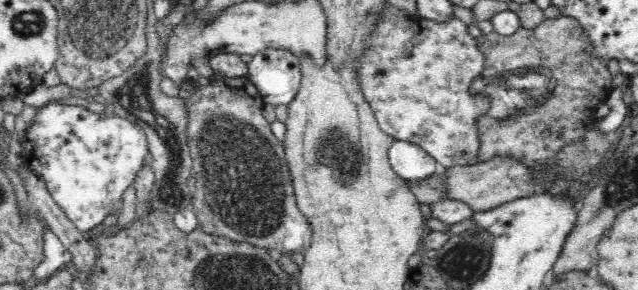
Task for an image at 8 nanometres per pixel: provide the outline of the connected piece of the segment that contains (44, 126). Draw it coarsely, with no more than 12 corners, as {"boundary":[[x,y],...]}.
{"boundary":[[39,108],[23,164],[84,235],[150,155],[128,119]]}

